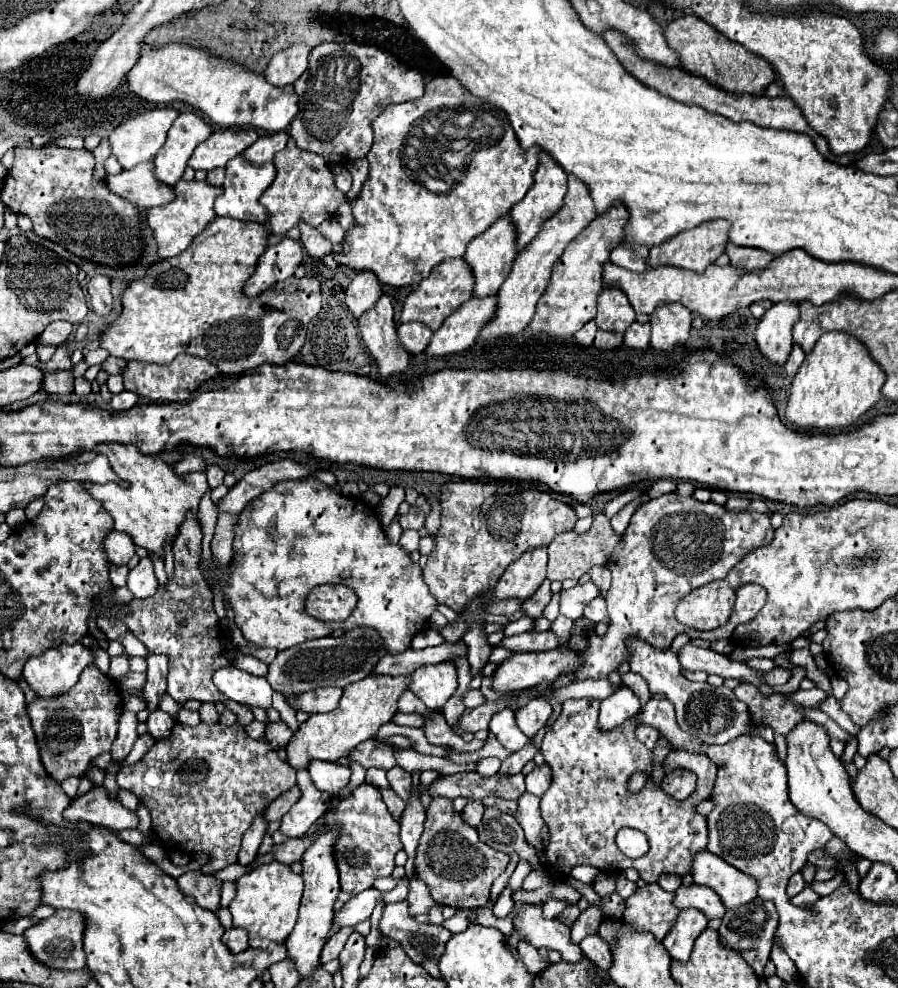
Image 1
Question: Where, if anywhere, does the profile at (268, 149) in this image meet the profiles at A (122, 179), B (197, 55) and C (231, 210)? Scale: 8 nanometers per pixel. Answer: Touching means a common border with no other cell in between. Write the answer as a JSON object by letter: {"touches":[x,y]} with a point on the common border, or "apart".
{"A":"apart","B":{"touches":[275,132]},"C":{"touches":[254,162]}}

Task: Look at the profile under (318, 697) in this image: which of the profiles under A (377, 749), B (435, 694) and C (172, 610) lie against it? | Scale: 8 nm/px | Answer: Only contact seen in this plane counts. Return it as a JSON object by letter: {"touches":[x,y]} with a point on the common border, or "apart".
{"A":"apart","B":"apart","C":"apart"}

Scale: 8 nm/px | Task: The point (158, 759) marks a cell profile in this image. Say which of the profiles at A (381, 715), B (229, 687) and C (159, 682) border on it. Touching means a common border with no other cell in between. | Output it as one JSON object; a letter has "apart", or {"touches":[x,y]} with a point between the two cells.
{"A":{"touches":[290,765]},"B":"apart","C":"apart"}

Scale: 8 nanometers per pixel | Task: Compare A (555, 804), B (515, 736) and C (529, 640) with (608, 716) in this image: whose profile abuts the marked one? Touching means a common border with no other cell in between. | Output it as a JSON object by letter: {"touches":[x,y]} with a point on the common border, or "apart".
{"A":{"touches":[613,728]},"B":"apart","C":"apart"}

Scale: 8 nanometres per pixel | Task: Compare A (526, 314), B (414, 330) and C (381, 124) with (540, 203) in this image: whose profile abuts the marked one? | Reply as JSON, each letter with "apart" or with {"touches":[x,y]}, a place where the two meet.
{"A":{"touches":[549,216]},"B":"apart","C":{"touches":[532,183]}}

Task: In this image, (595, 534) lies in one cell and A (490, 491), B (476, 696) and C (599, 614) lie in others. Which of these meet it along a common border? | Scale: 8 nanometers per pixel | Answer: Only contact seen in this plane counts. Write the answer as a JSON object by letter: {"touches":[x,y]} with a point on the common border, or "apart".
{"A":{"touches":[559,534]},"B":"apart","C":"apart"}

